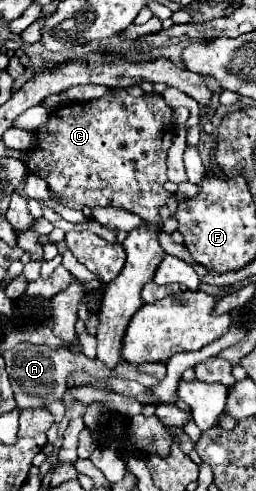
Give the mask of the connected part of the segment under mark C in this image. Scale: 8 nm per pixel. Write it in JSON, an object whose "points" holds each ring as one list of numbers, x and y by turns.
{"points":[[139,85,119,89,115,99,93,99,81,103,69,103,51,111,49,121,37,129,39,147,27,153,25,165,29,173,47,181,49,189,61,195,71,209,81,207,121,207,137,213,149,225,159,225,159,205,165,205,169,193,163,189,167,181,165,157,173,141,175,123,171,119,173,109,165,105,159,93,145,93]]}

